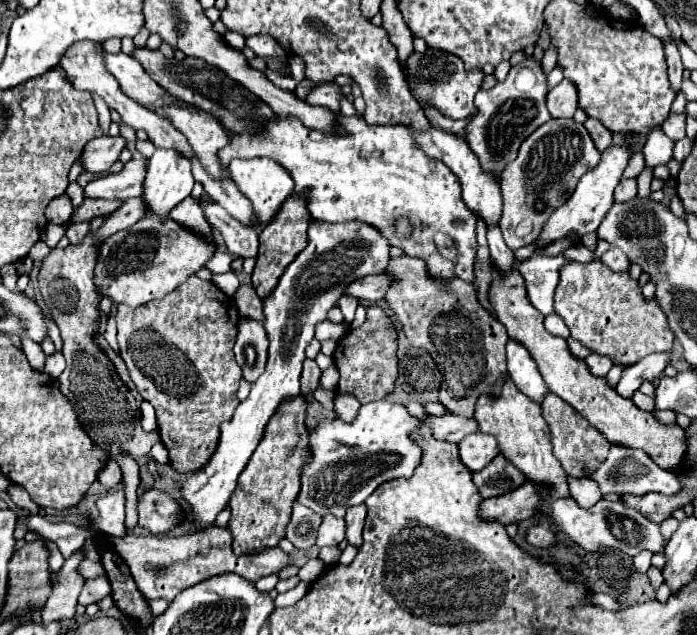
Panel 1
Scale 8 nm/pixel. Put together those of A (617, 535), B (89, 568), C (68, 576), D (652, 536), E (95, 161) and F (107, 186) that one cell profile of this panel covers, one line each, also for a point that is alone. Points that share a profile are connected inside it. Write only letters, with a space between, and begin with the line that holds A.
A D
B
C
E
F

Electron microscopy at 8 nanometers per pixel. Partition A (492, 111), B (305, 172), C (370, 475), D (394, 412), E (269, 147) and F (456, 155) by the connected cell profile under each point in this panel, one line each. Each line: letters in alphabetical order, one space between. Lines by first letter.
A
B E
C D
F

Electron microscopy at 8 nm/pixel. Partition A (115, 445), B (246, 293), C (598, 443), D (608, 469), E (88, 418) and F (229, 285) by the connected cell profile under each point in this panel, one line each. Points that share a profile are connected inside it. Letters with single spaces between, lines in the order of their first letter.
A E
B
C
D
F

